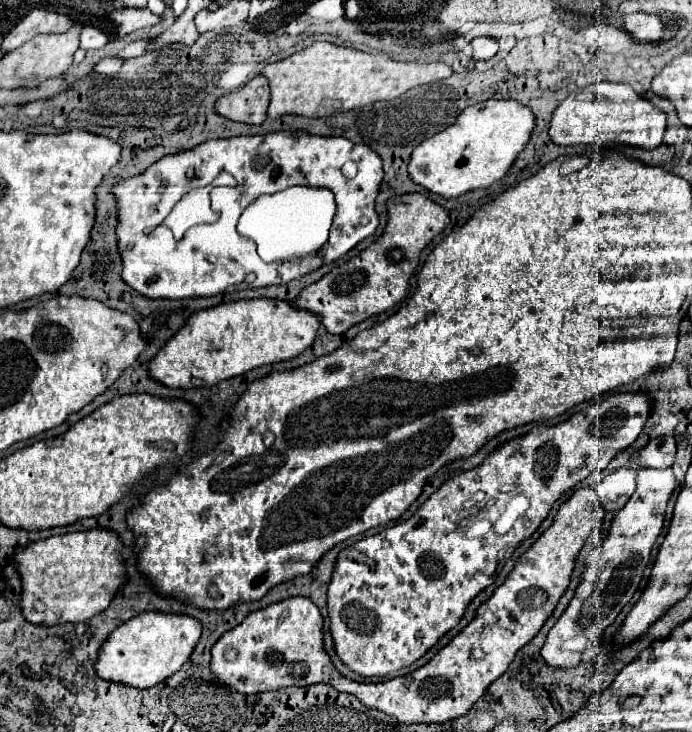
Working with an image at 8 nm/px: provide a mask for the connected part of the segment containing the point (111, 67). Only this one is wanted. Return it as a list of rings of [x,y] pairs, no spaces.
[[[105,57],[105,59],[101,59],[99,63],[93,65],[93,71],[99,73],[99,75],[109,75],[111,77],[111,75],[115,75],[121,69],[121,65],[123,65],[123,59]]]

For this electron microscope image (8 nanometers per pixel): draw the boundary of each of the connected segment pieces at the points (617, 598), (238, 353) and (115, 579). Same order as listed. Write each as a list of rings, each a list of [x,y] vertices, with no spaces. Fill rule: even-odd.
[[[641,470],[637,475],[637,486],[629,503],[615,515],[611,537],[601,543],[599,557],[597,549],[587,557],[583,581],[577,587],[575,597],[571,599],[567,611],[551,627],[545,645],[541,647],[541,657],[549,667],[577,667],[581,663],[581,655],[599,641],[603,631],[617,619],[641,583],[651,547],[663,529],[667,501],[675,489],[673,470]]]
[[[249,299],[249,301],[223,303],[223,305],[193,313],[187,319],[187,323],[159,349],[155,359],[151,359],[149,377],[163,383],[165,387],[181,387],[181,389],[193,389],[193,385],[199,385],[199,387],[215,385],[219,381],[243,375],[255,367],[289,361],[297,357],[313,343],[319,327],[321,325],[317,315],[307,315],[307,311],[299,311],[287,301]]]
[[[91,529],[33,541],[15,551],[15,569],[21,577],[21,613],[33,625],[89,621],[107,609],[123,577],[121,541],[113,531]]]

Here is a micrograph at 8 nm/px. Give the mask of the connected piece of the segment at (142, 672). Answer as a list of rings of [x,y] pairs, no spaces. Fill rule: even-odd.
[[[145,611],[131,621],[119,625],[109,637],[101,643],[95,671],[97,677],[111,683],[121,683],[127,687],[149,689],[173,673],[191,657],[195,643],[201,637],[201,623],[185,615],[167,615]]]

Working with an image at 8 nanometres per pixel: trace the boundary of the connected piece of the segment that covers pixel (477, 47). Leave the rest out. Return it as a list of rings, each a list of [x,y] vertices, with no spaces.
[[[477,37],[471,41],[471,45],[475,51],[475,59],[483,59],[483,61],[491,59],[499,51],[499,43],[491,37]]]

